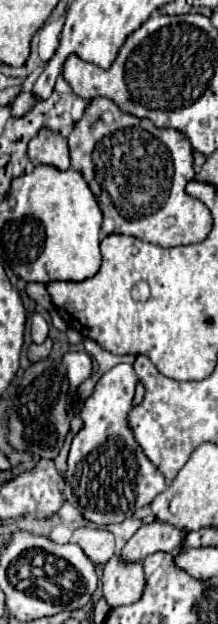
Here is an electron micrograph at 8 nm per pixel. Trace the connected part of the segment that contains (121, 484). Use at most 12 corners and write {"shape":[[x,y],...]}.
{"shape":[[118,364],[80,410],[64,496],[94,524],[166,490],[126,420],[138,376]]}

